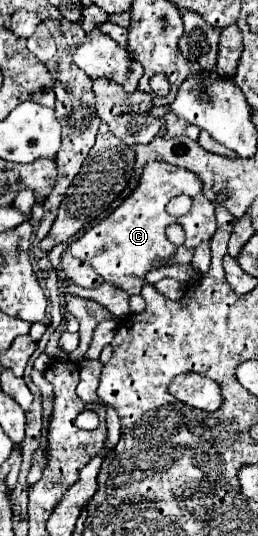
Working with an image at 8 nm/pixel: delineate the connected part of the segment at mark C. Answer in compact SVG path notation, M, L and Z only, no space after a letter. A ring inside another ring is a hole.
M148 162L142 170L138 186L132 194L98 226L90 228L82 238L70 244L70 254L82 262L88 262L96 274L104 278L104 282L114 284L128 294L140 294L146 274L174 258L176 246L166 238L166 226L180 224L186 232L184 246L196 248L200 242L210 240L216 232L216 218L214 218L214 204L202 196L202 184L196 174L170 166L166 162ZM188 194L194 198L194 204L186 216L174 218L166 212L166 204L172 196Z

